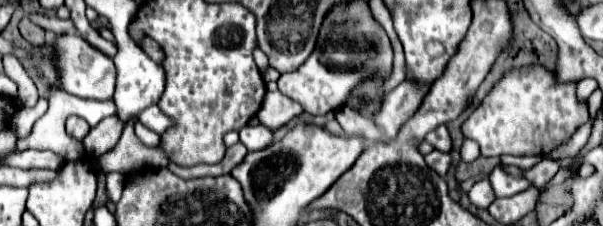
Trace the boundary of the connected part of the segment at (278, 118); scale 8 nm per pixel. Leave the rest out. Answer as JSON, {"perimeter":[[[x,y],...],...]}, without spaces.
{"perimeter":[[[268,91],[264,95],[262,107],[256,113],[256,117],[260,119],[260,123],[264,123],[266,127],[270,127],[272,131],[276,131],[278,127],[282,127],[284,123],[288,123],[292,117],[300,115],[304,109],[298,103],[292,103],[286,95],[282,95],[280,91]]]}

